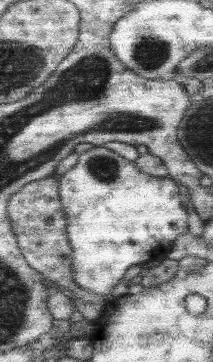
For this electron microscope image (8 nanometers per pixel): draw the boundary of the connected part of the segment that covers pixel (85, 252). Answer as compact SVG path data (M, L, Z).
M104 145L96 146L86 150L78 155L76 165L68 170L58 179L58 196L60 196L60 206L62 212L66 216L66 238L68 244L72 248L72 276L73 281L77 282L83 289L106 295L111 292L112 288L116 286L126 274L130 266L140 263L148 263L151 260L160 259L164 257L171 249L182 233L187 232L188 229L188 214L186 208L182 205L182 198L180 198L178 185L174 183L169 177L152 177L140 171L135 163L132 163L113 150L106 148Z

